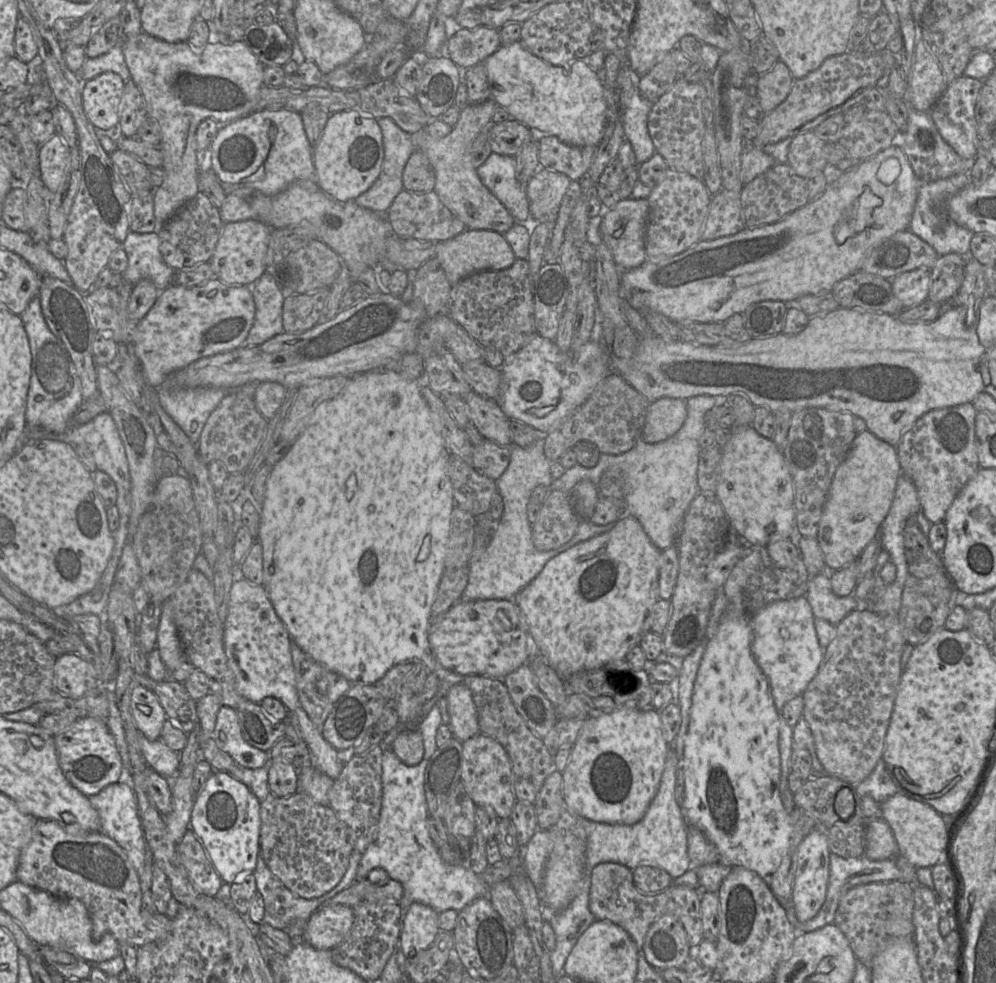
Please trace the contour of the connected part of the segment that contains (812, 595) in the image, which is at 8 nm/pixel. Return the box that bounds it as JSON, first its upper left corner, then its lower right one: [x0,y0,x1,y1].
[806,570,860,625]

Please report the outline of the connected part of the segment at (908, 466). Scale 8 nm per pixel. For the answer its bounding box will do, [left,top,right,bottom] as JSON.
[897,403,980,524]

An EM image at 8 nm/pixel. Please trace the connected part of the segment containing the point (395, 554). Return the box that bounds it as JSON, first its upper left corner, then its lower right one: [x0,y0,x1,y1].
[257,370,455,686]

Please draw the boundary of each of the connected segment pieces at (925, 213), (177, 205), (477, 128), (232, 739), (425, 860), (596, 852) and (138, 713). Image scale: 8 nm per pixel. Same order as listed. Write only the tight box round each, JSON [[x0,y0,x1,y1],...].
[[908,173,973,257],[121,31,265,229],[411,99,517,234],[212,706,271,768],[356,705,491,918],[580,749,691,879],[130,685,167,740]]

